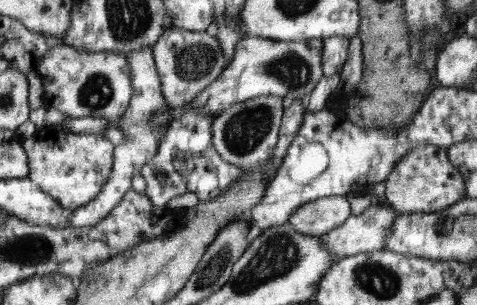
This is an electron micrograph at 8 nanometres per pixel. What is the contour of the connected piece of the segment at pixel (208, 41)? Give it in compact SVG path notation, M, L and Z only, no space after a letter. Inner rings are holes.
M176 25L166 31L152 48L169 107L178 108L191 103L221 75L230 60L225 58L220 41L213 32L195 32Z

